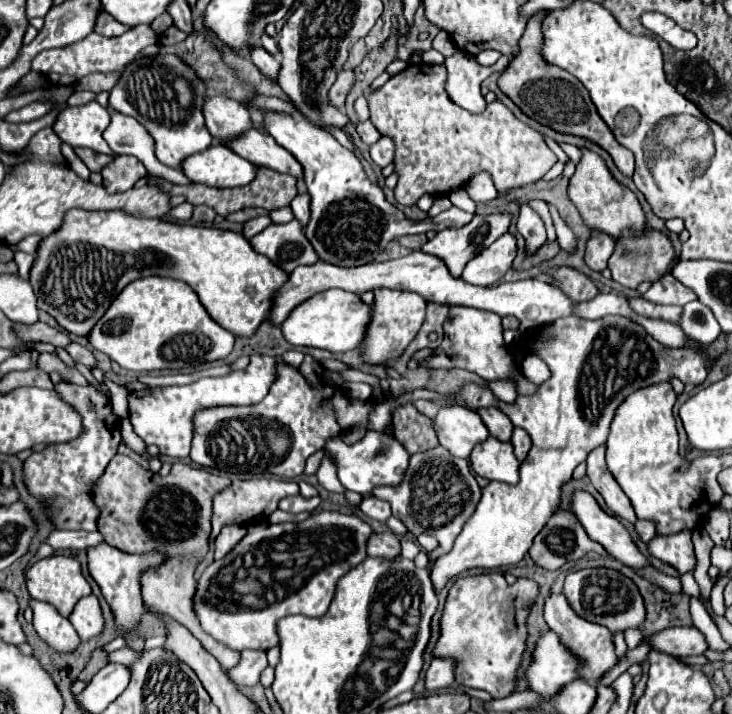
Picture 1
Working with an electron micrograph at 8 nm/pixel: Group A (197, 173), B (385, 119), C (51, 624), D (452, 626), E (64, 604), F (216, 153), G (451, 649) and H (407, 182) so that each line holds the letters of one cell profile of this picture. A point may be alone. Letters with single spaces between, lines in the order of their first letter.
A F
B H
C
D G
E

